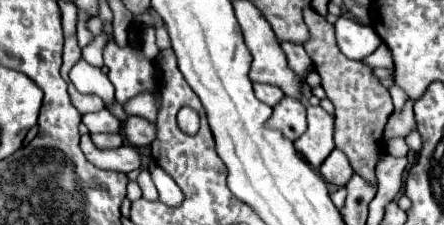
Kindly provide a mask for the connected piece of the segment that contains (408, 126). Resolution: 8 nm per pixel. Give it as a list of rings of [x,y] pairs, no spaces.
[[[408,99],[399,114],[392,114],[385,126],[384,138],[390,139],[397,136],[406,137],[416,128],[413,110],[414,101]]]

